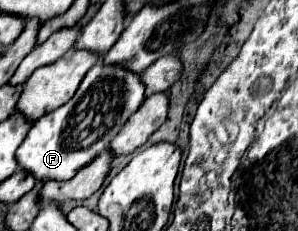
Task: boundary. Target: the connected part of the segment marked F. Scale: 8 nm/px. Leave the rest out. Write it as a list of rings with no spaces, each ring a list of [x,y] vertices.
[[[96,64],[60,110],[44,114],[40,122],[34,122],[16,152],[16,160],[26,172],[34,174],[36,180],[68,180],[108,148],[142,102],[144,82],[140,82],[140,74],[116,64]]]

